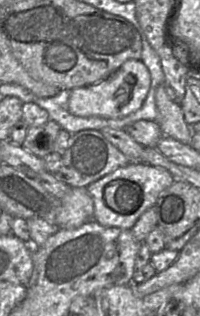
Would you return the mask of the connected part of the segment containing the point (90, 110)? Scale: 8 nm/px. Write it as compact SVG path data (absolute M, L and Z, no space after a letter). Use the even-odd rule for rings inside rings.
M128 60L107 79L70 92L68 110L79 117L119 119L141 108L151 86L151 76L141 60Z

